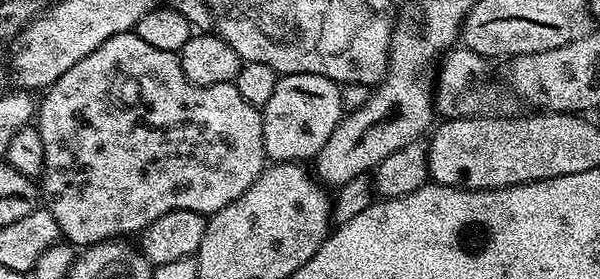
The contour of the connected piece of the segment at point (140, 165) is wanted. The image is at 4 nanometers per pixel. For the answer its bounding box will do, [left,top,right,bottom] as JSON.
[35,31,267,250]

